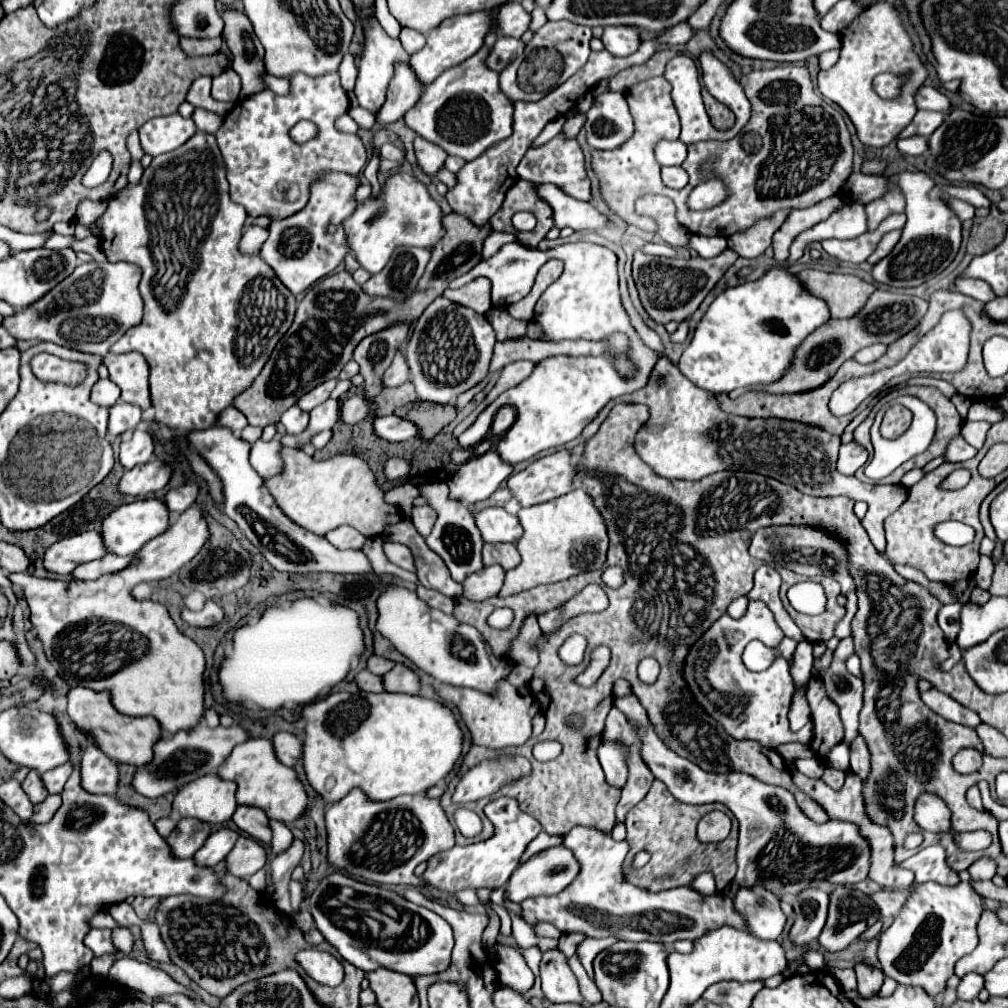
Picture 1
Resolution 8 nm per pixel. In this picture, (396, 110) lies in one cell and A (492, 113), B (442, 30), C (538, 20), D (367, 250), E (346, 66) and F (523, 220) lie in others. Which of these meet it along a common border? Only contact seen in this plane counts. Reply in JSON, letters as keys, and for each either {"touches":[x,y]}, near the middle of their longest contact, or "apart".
{"A":{"touches":[415,102]},"B":{"touches":[414,74]},"C":"apart","D":"apart","E":"apart","F":"apart"}

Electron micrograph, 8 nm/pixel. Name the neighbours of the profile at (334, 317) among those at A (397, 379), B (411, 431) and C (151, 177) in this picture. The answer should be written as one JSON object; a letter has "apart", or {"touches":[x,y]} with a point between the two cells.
{"A":"apart","B":"apart","C":{"touches":[268,357]}}

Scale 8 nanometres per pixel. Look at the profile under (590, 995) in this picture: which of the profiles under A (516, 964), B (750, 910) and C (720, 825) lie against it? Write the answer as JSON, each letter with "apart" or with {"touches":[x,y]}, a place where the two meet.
{"A":"apart","B":"apart","C":"apart"}

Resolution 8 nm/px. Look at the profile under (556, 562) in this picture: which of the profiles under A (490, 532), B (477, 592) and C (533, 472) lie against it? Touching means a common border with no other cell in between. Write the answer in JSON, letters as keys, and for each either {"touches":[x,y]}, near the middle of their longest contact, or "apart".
{"A":{"touches":[521,529]},"B":{"touches":[501,584]},"C":{"touches":[549,500]}}

